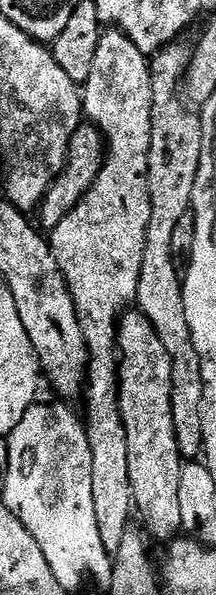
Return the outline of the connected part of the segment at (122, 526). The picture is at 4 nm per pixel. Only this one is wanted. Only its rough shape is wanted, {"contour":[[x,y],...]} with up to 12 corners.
{"contour":[[102,33],[83,114],[107,143],[48,235],[89,349],[83,391],[103,548],[135,507],[117,323],[151,224],[150,59]]}

